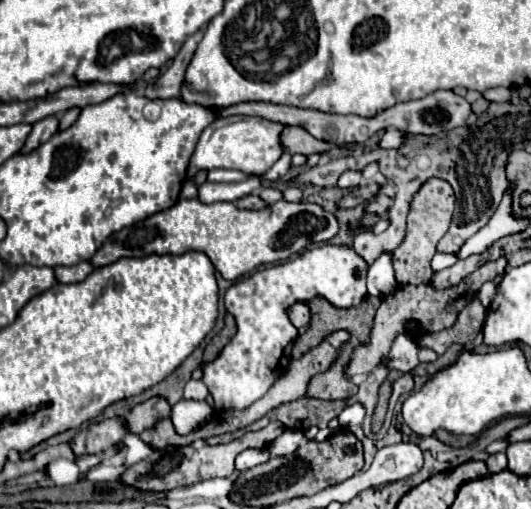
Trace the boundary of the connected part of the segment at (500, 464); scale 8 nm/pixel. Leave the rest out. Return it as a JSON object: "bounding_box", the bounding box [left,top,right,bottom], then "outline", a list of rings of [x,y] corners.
{"bounding_box":[487,452,507,474],"outline":[[[497,452],[497,454],[491,454],[489,458],[487,458],[487,468],[489,468],[489,472],[491,474],[495,474],[495,472],[501,472],[501,470],[505,470],[507,468],[507,456],[505,456],[505,452]]]}

